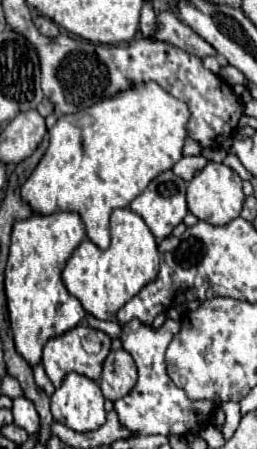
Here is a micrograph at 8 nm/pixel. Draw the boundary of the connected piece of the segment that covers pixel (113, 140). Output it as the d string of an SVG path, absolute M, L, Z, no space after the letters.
M156 82L134 84L78 114L62 116L50 128L50 146L36 170L24 182L20 190L22 198L38 214L52 214L60 210L78 212L86 224L86 236L98 248L106 250L110 246L110 212L114 208L130 206L130 202L146 190L150 180L170 170L182 158L188 118L190 110L186 102L174 98Z

